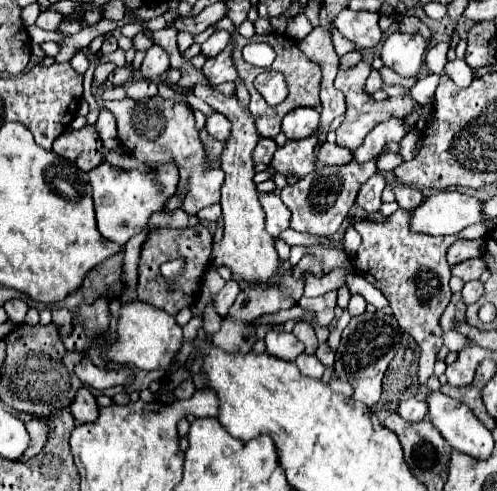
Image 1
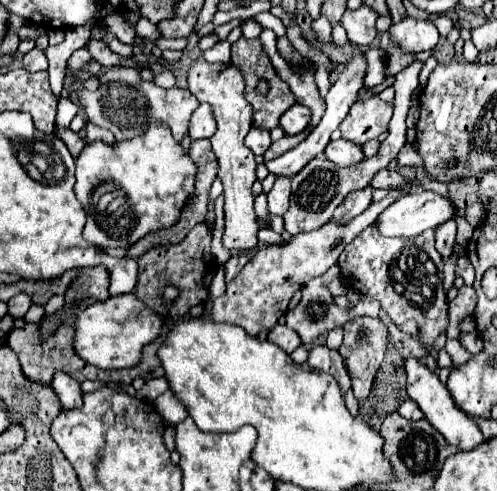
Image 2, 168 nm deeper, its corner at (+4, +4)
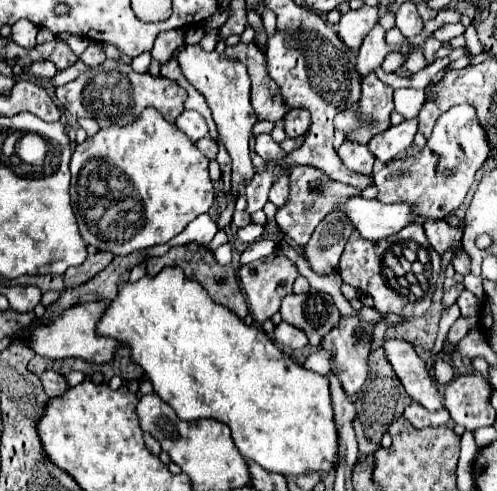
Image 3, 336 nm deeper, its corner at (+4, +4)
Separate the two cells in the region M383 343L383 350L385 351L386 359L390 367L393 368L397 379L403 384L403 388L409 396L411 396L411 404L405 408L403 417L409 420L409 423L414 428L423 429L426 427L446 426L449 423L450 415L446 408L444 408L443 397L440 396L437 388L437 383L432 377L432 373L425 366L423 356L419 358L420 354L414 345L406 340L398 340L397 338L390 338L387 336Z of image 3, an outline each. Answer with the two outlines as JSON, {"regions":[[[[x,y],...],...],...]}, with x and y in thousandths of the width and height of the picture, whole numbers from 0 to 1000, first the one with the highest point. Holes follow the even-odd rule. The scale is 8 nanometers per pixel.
{"regions":[[[[783,684],[769,699],[785,747],[829,817],[847,823],[859,837],[893,831],[891,809],[881,798],[871,762],[855,745],[851,725],[839,725],[839,719],[845,721],[843,713],[817,692]]],[[[835,817],[815,831],[811,849],[823,855],[833,872],[851,874],[857,870],[897,868],[903,862],[905,845],[897,831],[859,837],[853,827]]]]}

